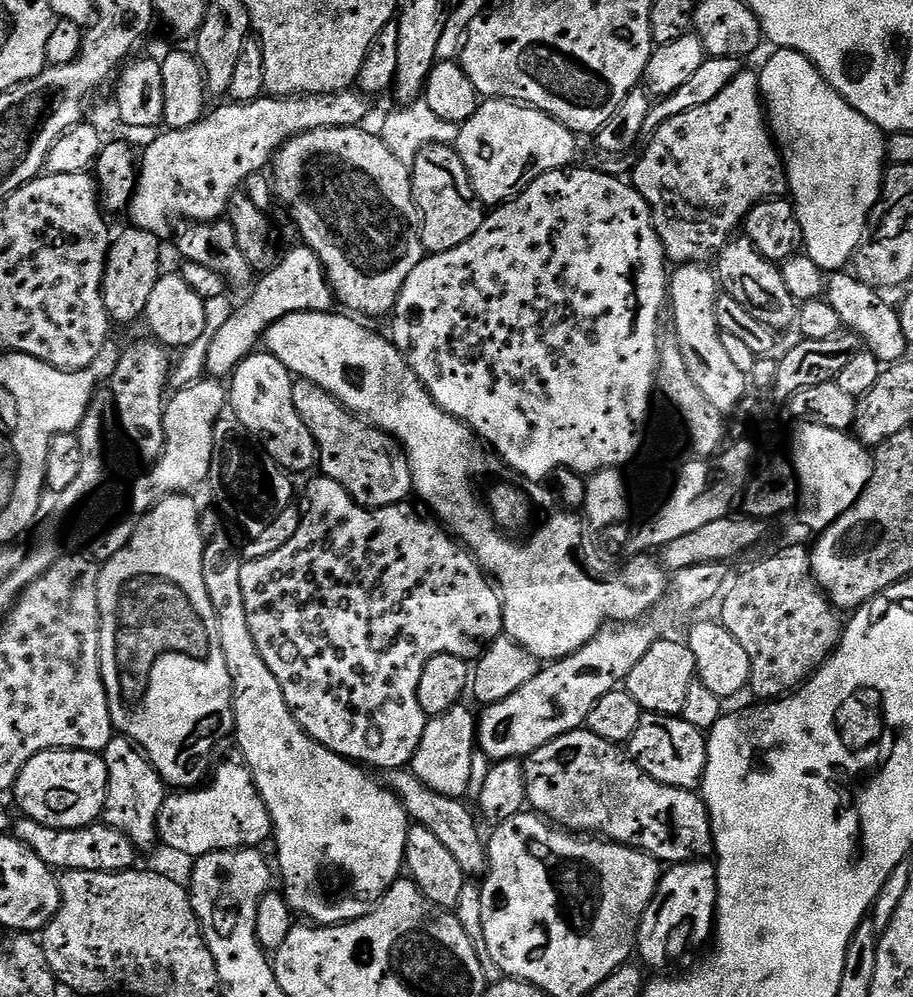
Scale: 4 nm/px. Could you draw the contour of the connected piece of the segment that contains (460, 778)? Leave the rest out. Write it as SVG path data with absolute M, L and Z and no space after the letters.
M467 703L456 704L446 714L438 714L429 719L426 730L422 730L422 742L418 742L418 750L414 754L411 767L436 768L436 772L423 773L422 779L429 788L435 788L438 794L463 797L470 789L472 763L478 754L476 742L477 713L467 708Z

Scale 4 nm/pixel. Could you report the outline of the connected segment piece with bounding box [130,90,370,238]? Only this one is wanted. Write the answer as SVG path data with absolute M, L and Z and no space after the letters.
M349 90L347 92L331 92L330 94L318 94L317 96L289 96L287 98L273 98L271 95L265 94L260 97L259 100L252 100L248 104L237 104L235 102L224 102L228 104L224 104L221 106L221 108L213 107L211 111L205 115L204 119L200 120L197 124L194 126L190 126L189 128L173 128L171 130L165 131L165 136L160 136L157 138L156 141L153 142L152 145L149 146L148 149L145 150L144 156L142 152L142 159L139 161L138 164L138 179L136 181L136 191L132 193L132 202L130 205L130 213L132 212L132 220L131 223L135 225L135 227L138 227L142 229L144 232L152 232L155 234L157 238L164 238L164 235L167 234L168 231L172 228L172 223L175 222L175 220L188 220L187 222L207 222L209 220L219 220L221 217L225 215L229 211L230 205L232 203L232 197L236 195L238 189L247 181L248 177L252 176L256 172L264 172L265 169L269 167L270 161L273 156L276 155L276 150L278 148L281 148L283 144L287 142L287 140L292 139L293 136L301 136L304 132L309 132L310 130L318 130L319 128L354 128L360 125L363 125L365 122L364 119L368 116L368 104L370 104L369 97L361 94L359 91L356 90Z

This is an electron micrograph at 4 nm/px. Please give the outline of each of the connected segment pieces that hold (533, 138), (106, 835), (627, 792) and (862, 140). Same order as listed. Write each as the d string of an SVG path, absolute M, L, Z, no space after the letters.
M488 98L477 107L476 113L472 115L466 123L460 125L460 133L458 134L454 147L466 166L468 176L472 179L472 189L476 191L476 196L480 199L480 203L485 206L499 206L508 203L508 201L515 198L515 196L527 190L527 188L542 174L553 172L559 168L569 167L569 165L575 161L572 159L576 156L576 140L578 140L577 133L570 131L566 125L555 120L553 116L548 116L544 112L539 112L536 108L530 108L528 105L521 104L515 100Z
M27 818L15 821L14 835L53 870L69 872L131 872L137 867L138 849L122 830L97 822L85 828L51 828Z
M587 730L562 734L554 738L554 742L534 750L534 754L523 761L523 766L527 803L531 811L565 832L591 834L614 844L625 844L627 848L650 854L668 866L713 855L712 818L708 815L703 795L687 788L666 786L650 778L650 774L640 769L621 745L606 742L598 738L598 734Z
M776 48L773 53L773 56L765 62L764 69L759 69L758 72L760 94L766 109L766 119L770 125L770 131L782 153L782 163L788 172L790 203L796 209L796 217L804 235L802 248L819 268L824 269L825 273L839 272L849 267L852 257L856 254L856 248L860 244L860 239L864 237L868 226L868 217L872 215L873 208L880 200L880 190L886 171L886 161L888 160L888 141L885 133L881 132L878 126L874 126L874 122L870 122L870 118L858 114L858 110L854 110L854 106L850 106L850 102L846 102L846 98L842 98L842 94L838 94L838 90L834 90L828 85L823 74L812 65L810 58L806 58L801 52L795 52L789 48Z

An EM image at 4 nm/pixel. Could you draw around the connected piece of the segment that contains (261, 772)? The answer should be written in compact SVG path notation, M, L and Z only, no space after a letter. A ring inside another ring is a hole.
M216 536L207 541L204 546L204 557L202 558L202 578L206 582L206 594L210 594L210 602L214 606L214 614L218 618L218 639L222 642L222 654L226 654L226 666L230 670L230 678L232 679L232 705L236 711L236 731L234 733L234 741L240 747L243 763L252 771L252 780L256 783L258 794L262 798L262 802L266 806L266 810L272 819L272 836L274 844L276 840L276 860L280 863L280 872L278 868L278 880L284 883L282 895L297 917L303 918L305 921L311 922L317 926L327 926L329 924L347 924L349 920L357 920L366 914L370 914L379 904L380 899L385 892L390 890L390 886L401 879L402 873L405 871L404 855L406 854L406 838L408 837L408 829L410 821L408 811L400 805L400 797L392 791L391 788L380 784L372 776L367 776L365 769L359 763L347 760L344 756L339 756L336 752L331 752L326 746L322 746L317 740L312 739L300 724L292 717L292 711L288 708L288 704L284 701L282 694L282 686L278 682L278 678L274 678L274 674L270 674L270 666L266 666L266 662L262 662L262 654L258 654L258 646L254 646L254 634L250 634L250 622L246 622L246 602L242 602L242 563L241 553L238 548L232 545L232 540L228 536ZM332 872L345 872L348 875L348 900L331 900L328 892L324 889L324 884L320 879Z

